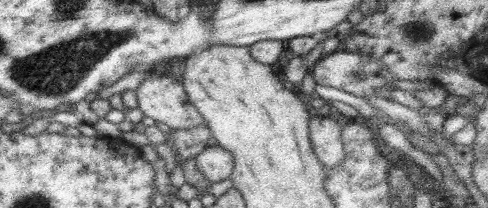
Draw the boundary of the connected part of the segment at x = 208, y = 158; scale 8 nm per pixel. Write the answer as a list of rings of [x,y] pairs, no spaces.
[[[208,145],[197,156],[197,167],[212,183],[230,179],[234,165],[233,154],[220,145]]]

